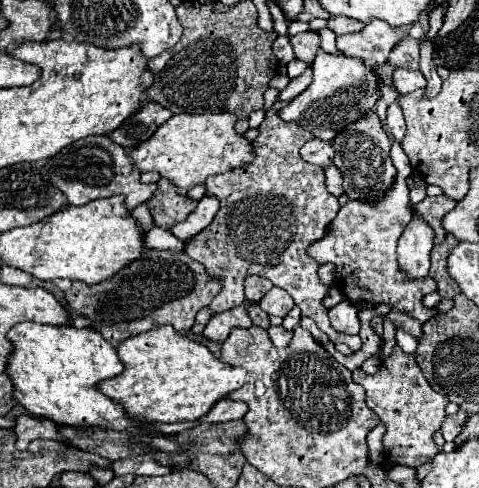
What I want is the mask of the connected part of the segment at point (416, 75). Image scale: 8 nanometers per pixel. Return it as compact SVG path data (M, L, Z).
M397 68L393 74L393 84L399 94L411 94L419 88L425 88L427 80L421 74L421 70L401 70Z

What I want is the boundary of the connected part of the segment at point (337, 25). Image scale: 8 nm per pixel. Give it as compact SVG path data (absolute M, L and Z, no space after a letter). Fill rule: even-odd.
M335 16L327 20L327 28L333 30L337 36L339 34L349 34L349 32L359 32L359 28L363 28L365 24L361 24L359 20L353 18L343 18L343 16Z

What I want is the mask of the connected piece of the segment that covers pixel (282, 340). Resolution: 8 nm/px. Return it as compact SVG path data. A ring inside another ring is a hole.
M271 326L269 328L269 338L273 340L275 346L287 346L291 342L291 338L293 338L293 332L287 332L281 326Z

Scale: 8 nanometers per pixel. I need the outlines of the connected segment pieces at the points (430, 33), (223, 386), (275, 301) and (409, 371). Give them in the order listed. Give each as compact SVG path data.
M435 6L429 12L429 30L427 30L425 38L429 38L429 40L435 38L437 32L439 32L439 28L441 28L441 24L443 24L443 6Z
M157 326L121 342L117 354L125 372L103 380L99 390L111 400L123 404L133 418L143 422L199 420L213 408L215 402L245 382L245 370L241 366L221 362L207 346L177 334L171 326Z
M273 288L271 292L267 292L267 296L263 296L263 300L259 302L259 306L267 312L267 314L275 314L275 316L287 316L287 312L295 306L295 302L291 300L291 296L287 296L287 292L283 292L281 288Z
M395 344L391 356L383 360L377 374L369 376L359 368L353 372L353 380L367 390L367 406L377 412L379 420L387 426L387 434L383 436L383 450L389 462L419 468L421 464L433 460L433 456L439 452L433 436L445 418L445 406L449 400L447 396L429 388L429 382L417 366L415 356L405 354Z

